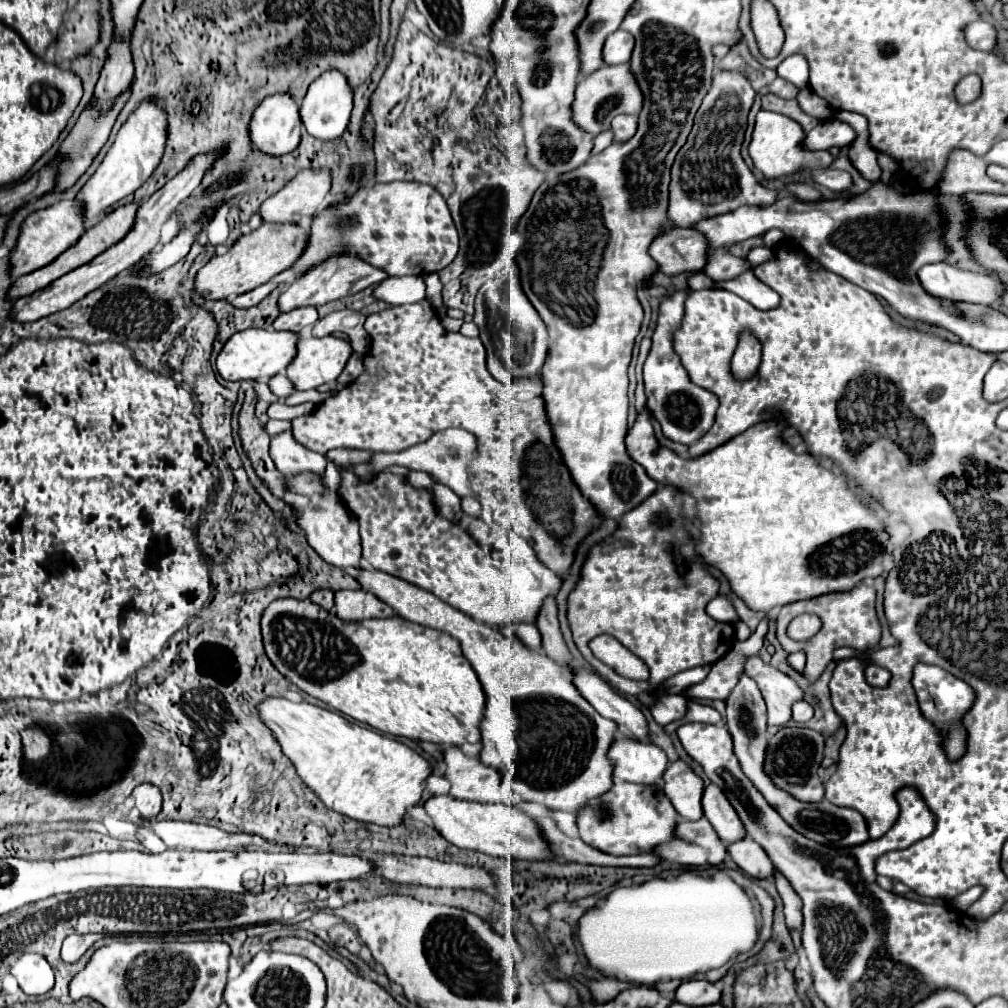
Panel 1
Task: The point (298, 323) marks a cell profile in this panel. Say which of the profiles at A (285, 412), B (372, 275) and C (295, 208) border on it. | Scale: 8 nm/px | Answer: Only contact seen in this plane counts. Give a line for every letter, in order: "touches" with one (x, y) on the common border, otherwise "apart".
A: apart
B: touches (298, 307)
C: apart

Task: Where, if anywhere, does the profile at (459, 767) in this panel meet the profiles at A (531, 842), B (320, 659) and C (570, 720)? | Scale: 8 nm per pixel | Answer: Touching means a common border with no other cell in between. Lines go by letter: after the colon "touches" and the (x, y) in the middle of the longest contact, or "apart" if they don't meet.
A: touches (463, 799)
B: touches (451, 745)
C: touches (488, 765)

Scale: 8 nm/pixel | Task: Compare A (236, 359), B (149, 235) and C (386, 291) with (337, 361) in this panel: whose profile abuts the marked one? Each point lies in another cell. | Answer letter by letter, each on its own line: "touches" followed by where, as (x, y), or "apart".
A: touches (296, 351)
B: apart
C: apart

